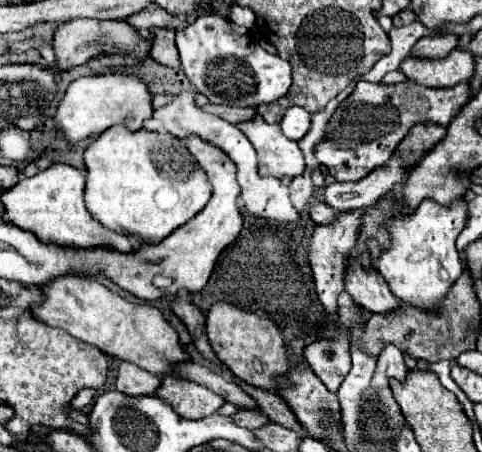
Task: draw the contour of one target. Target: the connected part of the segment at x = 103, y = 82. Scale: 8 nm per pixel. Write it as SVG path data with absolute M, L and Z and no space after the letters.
M121 72L81 76L69 84L57 108L55 122L69 142L97 138L101 132L105 132L115 124L125 124L131 130L139 130L143 122L153 114L151 100L153 94L149 92L147 84L135 76L127 76Z

